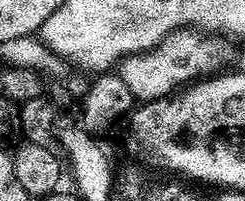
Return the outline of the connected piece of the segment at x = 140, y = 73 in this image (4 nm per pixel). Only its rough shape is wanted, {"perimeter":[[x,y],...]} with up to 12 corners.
{"perimeter":[[187,26],[116,75],[135,101],[165,100],[223,71],[227,41]]}

